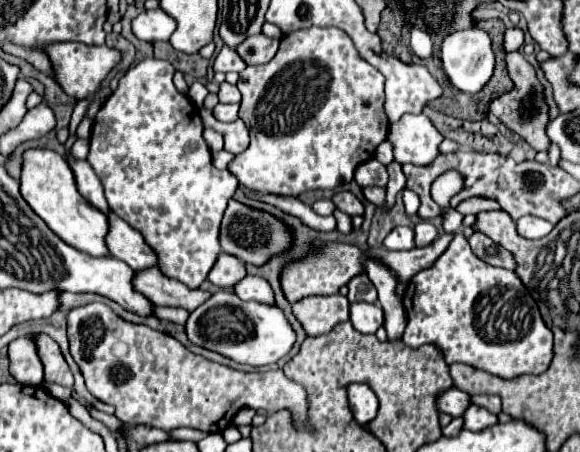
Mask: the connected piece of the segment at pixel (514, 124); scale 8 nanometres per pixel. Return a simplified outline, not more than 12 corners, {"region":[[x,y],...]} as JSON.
{"region":[[508,52],[510,92],[490,114],[534,150],[548,150],[548,104],[534,66]]}

